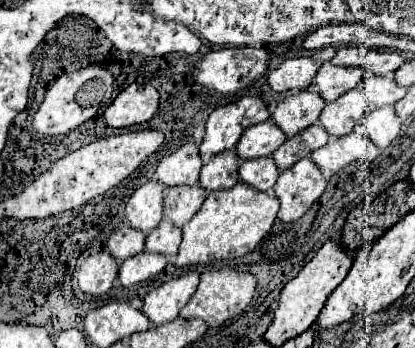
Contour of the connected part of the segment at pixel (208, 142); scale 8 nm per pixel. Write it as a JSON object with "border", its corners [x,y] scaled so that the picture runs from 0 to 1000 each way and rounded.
{"border":[[[583,276],[559,299],[525,305],[496,345],[496,397],[482,414],[482,443],[506,454],[540,431],[559,431],[593,368],[646,339],[651,322],[622,276]]]}

